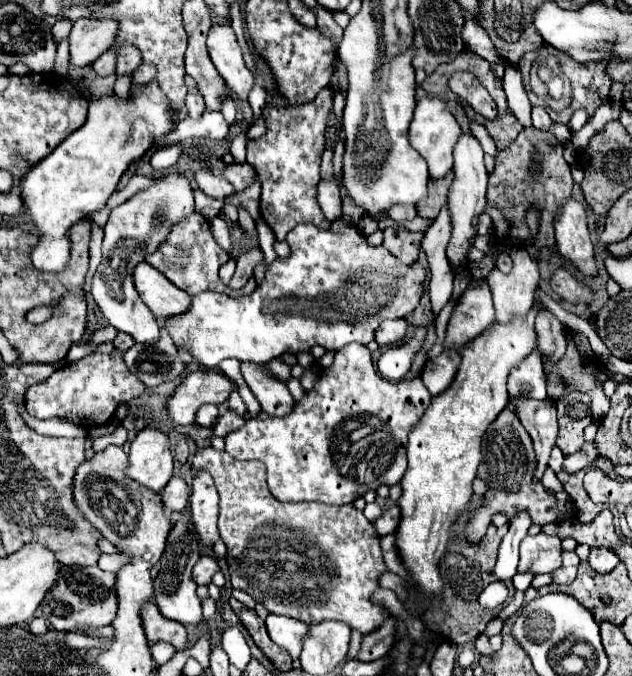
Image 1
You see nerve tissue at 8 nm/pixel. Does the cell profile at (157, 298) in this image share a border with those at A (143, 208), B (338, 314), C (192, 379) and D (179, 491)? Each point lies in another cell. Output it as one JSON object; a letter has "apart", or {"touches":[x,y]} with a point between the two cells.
{"A":{"touches":[140,295]},"B":{"touches":[180,314]},"C":"apart","D":"apart"}

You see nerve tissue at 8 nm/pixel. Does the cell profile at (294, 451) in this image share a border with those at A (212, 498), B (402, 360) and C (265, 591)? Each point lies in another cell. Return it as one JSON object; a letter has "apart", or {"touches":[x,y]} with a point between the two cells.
{"A":"apart","B":{"touches":[387,378]},"C":{"touches":[270,490]}}

